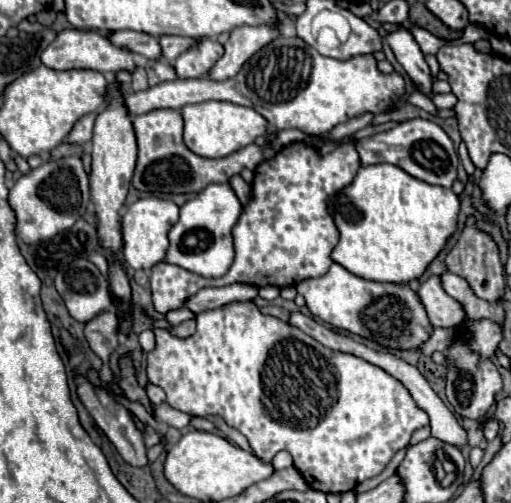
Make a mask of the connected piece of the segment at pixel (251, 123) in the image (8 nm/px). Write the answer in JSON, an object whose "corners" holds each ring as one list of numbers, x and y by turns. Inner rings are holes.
{"corners":[[203,101,195,105,183,107,183,119,185,119,185,145,201,155,201,157,227,157,247,145,251,145,257,137,267,133,267,119,261,117,255,109,235,105,229,101]]}

